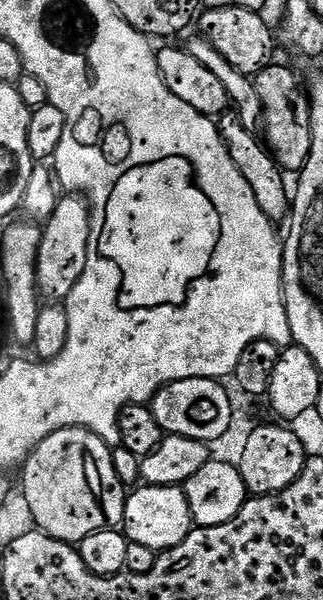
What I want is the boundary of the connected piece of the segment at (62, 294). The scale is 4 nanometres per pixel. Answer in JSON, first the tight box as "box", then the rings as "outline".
{"box":[37,194,91,302],"outline":[[[80,194],[68,195],[62,195],[58,199],[51,218],[41,229],[42,242],[37,260],[37,290],[49,302],[68,300],[71,290],[75,290],[75,282],[83,278],[83,270],[87,266],[87,250],[91,238],[89,201]]]}

